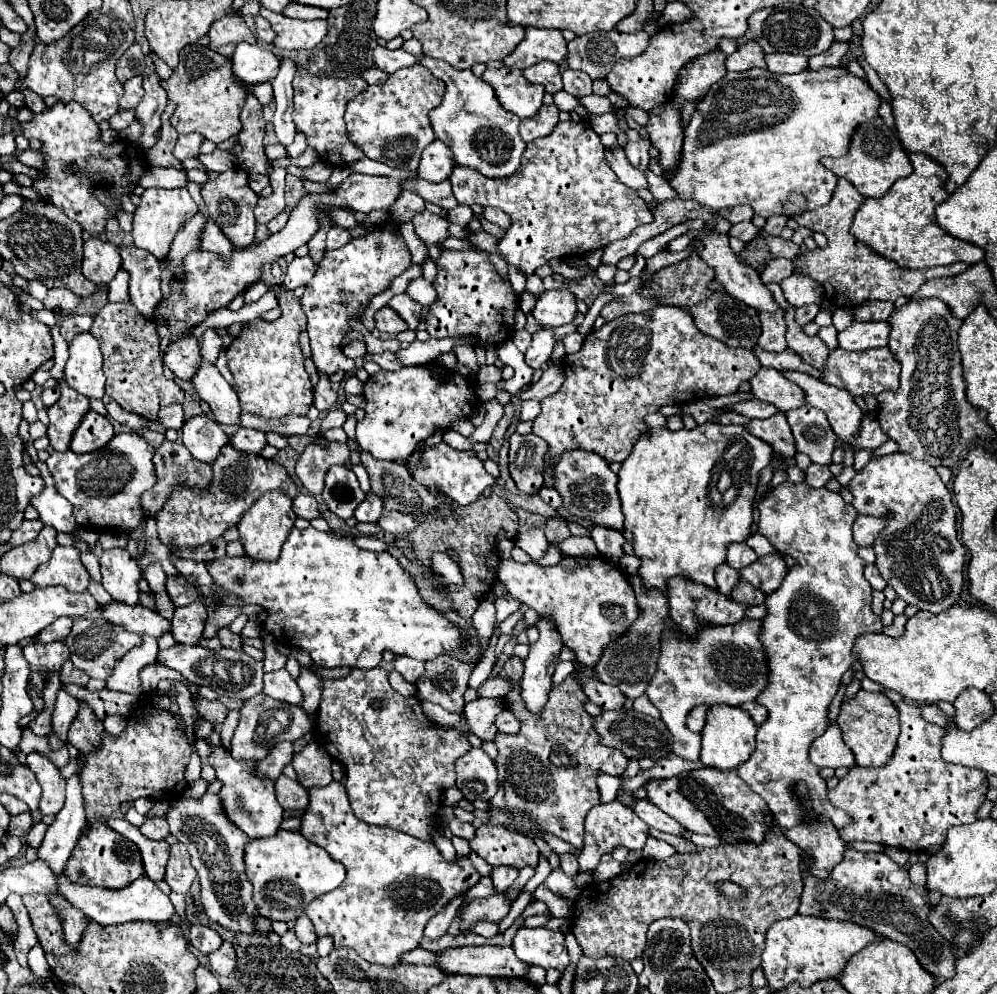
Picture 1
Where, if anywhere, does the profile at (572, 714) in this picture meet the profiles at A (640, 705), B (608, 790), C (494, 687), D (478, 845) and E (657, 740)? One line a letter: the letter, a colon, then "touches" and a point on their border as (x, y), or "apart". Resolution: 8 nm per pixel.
A: apart
B: touches (596, 782)
C: touches (511, 681)
D: touches (507, 827)
E: touches (605, 744)

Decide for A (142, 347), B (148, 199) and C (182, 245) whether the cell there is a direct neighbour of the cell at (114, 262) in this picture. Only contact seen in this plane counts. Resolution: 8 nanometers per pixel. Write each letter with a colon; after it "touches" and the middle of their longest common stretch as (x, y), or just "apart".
A: apart
B: apart
C: apart

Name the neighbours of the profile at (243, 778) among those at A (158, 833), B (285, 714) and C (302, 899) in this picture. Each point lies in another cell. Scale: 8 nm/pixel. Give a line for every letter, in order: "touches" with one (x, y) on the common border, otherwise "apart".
A: apart
B: touches (240, 759)
C: touches (265, 837)

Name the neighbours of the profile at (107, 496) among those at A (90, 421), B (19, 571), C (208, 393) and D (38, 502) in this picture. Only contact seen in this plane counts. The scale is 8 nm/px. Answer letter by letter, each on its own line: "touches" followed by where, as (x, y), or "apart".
A: touches (94, 450)
B: apart
C: apart
D: touches (62, 494)

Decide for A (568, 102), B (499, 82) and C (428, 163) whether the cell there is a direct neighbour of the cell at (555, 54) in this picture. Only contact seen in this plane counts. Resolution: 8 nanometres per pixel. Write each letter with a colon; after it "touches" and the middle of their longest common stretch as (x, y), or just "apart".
A: apart
B: touches (512, 66)
C: apart

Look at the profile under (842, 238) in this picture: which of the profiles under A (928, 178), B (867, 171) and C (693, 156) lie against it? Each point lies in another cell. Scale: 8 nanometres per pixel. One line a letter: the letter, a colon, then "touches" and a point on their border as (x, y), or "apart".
A: touches (888, 258)
B: touches (853, 186)
C: touches (819, 206)

